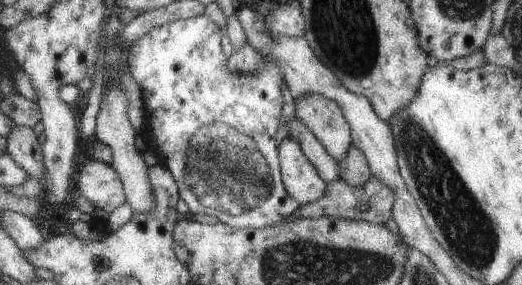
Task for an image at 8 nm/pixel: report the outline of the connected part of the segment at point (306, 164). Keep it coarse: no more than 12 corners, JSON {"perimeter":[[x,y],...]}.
{"perimeter":[[298,141],[279,145],[279,170],[288,197],[319,200],[326,182]]}

